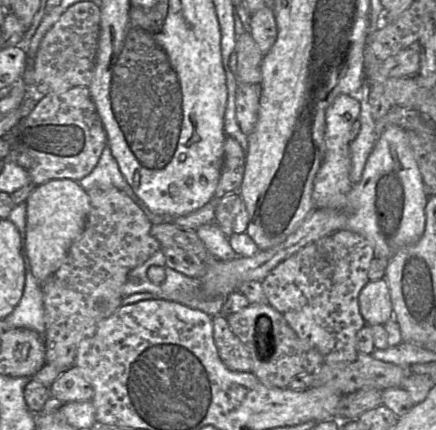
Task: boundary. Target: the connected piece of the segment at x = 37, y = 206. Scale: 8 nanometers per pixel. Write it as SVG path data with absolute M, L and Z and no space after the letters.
M63 178L35 186L26 203L27 254L32 273L42 284L59 268L70 246L81 235L90 210L90 199L78 181Z

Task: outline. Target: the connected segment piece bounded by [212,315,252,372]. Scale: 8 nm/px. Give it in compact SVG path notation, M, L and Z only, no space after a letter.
M217 315L213 320L213 337L222 362L231 370L251 372L252 362L246 348L232 331L226 318Z

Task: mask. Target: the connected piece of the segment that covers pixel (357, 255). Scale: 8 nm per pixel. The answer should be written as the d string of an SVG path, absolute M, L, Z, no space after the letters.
M340 230L318 239L281 261L261 281L267 304L284 316L300 339L307 341L323 355L324 364L349 363L357 358L356 334L366 325L359 310L359 294L369 281L368 270L374 258L374 248L365 237Z

